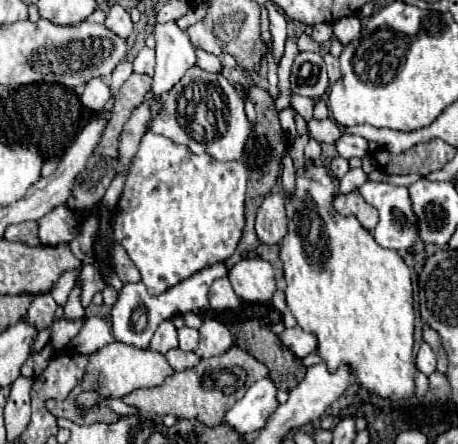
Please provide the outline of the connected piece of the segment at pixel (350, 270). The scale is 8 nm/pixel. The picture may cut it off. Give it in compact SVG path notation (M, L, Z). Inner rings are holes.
M300 136L296 140L292 140L288 144L288 154L294 160L294 170L296 170L296 186L294 190L288 194L286 200L286 218L288 218L288 234L284 236L284 240L280 242L280 260L284 264L284 280L286 280L286 302L288 308L292 310L294 318L298 320L298 326L302 330L314 332L318 336L318 356L328 364L328 368L336 370L338 364L346 362L354 368L354 374L360 382L362 388L382 396L382 398L406 398L410 394L414 394L414 358L412 358L412 348L414 348L414 306L412 306L412 280L410 280L410 270L404 264L402 256L396 250L388 250L382 248L380 244L376 244L374 236L358 222L356 216L340 216L332 202L334 202L334 176L330 174L328 168L314 164L306 154L304 154L304 146L308 142L308 136Z

